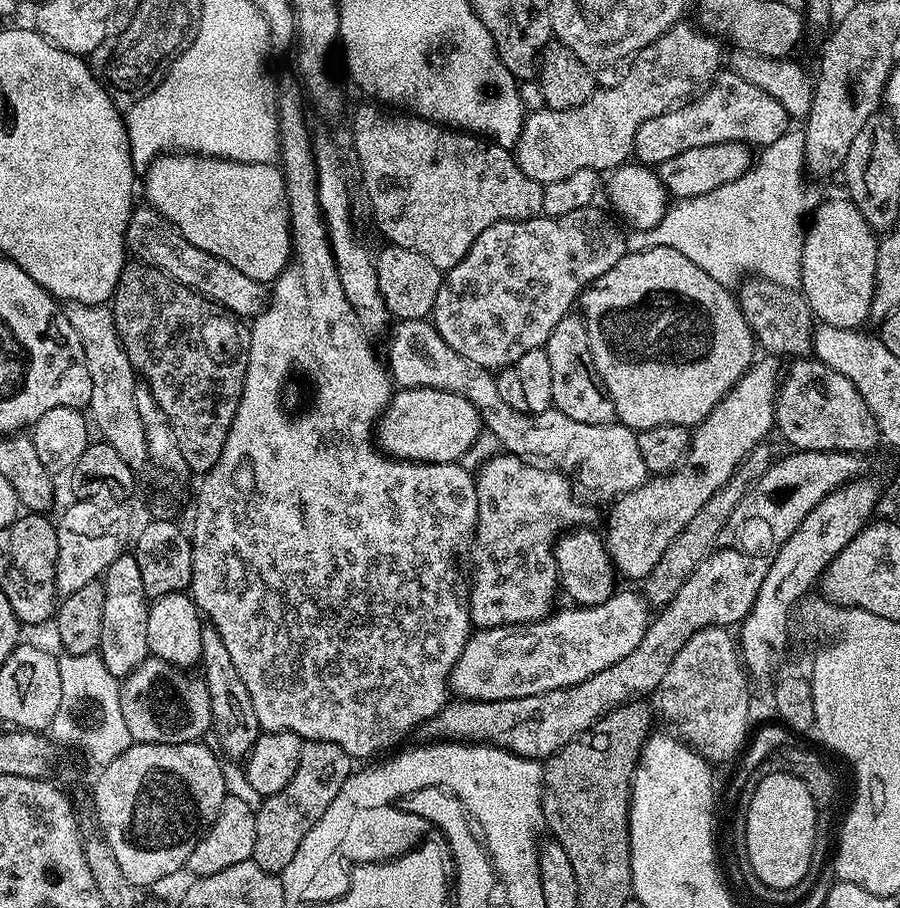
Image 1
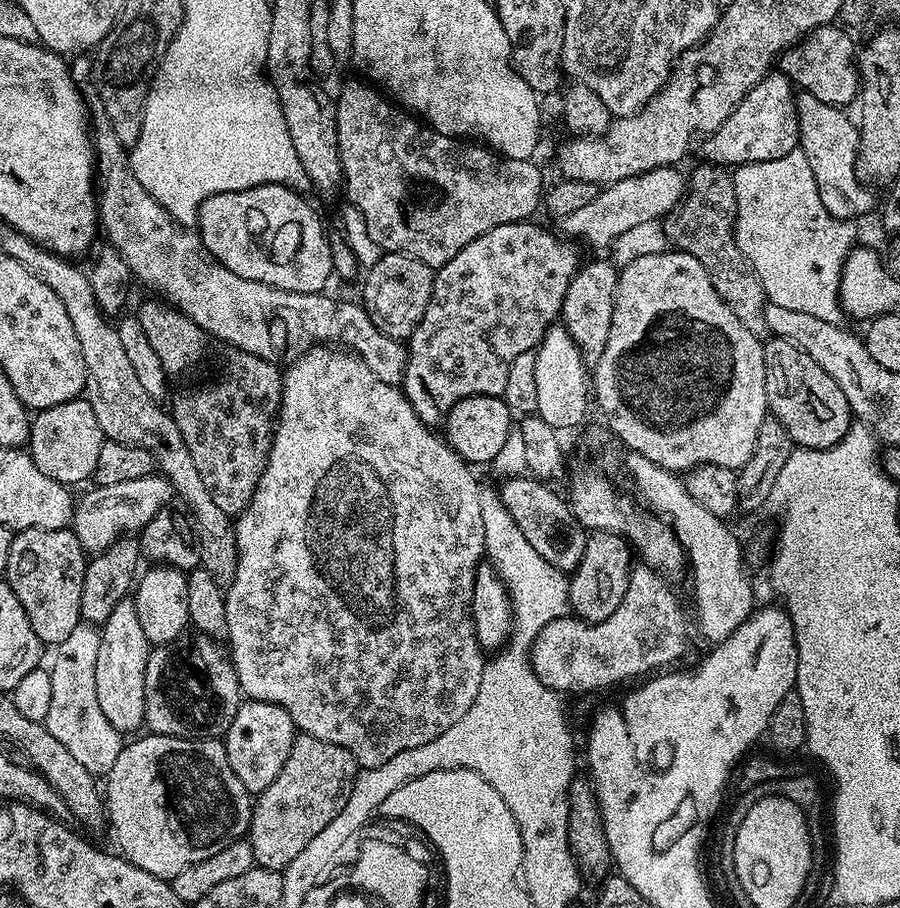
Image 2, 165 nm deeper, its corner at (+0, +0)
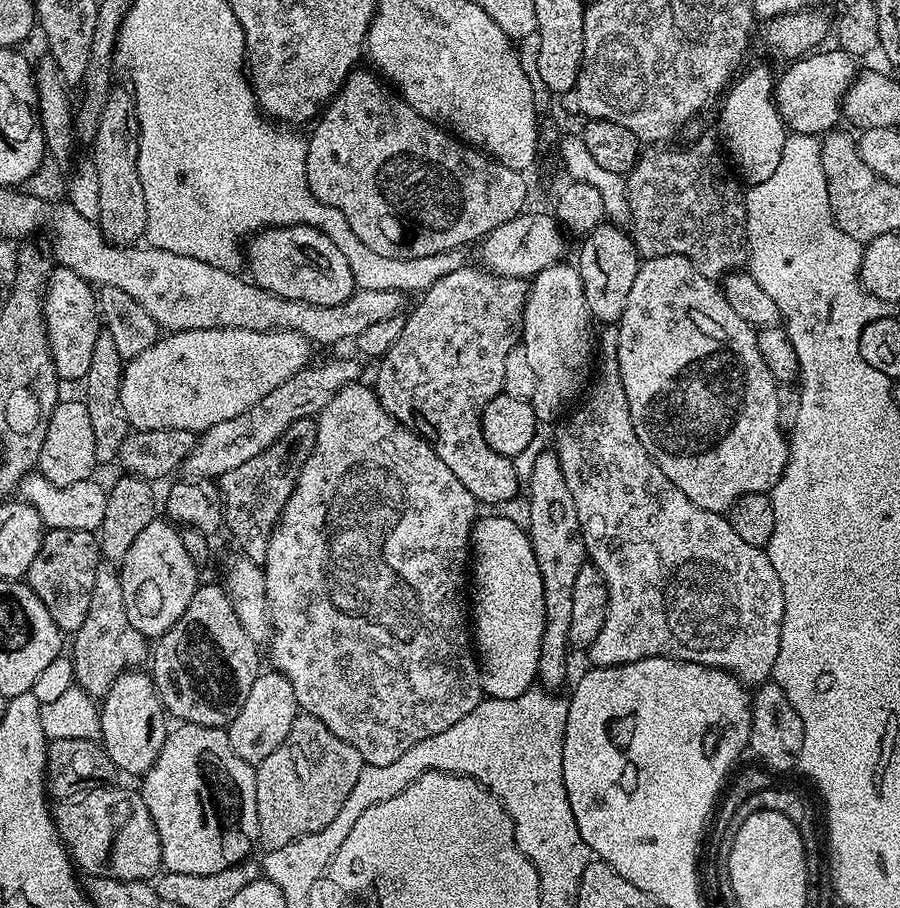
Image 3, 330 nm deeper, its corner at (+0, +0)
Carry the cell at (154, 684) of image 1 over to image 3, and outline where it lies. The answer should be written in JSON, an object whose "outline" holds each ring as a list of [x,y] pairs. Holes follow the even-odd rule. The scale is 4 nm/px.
{"outline":[[[219,583],[197,587],[186,614],[155,641],[150,675],[165,713],[173,721],[227,729],[238,718],[250,686],[260,677],[262,652],[242,630],[238,614]]]}

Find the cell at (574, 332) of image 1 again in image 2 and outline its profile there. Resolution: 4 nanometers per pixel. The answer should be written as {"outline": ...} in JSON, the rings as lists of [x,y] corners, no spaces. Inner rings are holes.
{"outline":[[[611,259],[581,263],[566,290],[564,305],[560,311],[564,329],[574,338],[585,364],[594,366],[606,350],[606,338],[610,338],[610,318],[614,318],[614,298],[620,277],[617,265]]]}

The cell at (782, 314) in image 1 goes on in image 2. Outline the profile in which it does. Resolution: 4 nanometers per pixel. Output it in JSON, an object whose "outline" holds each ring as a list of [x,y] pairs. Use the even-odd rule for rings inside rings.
{"outline":[[[700,162],[692,176],[690,172],[687,177],[684,197],[674,210],[668,212],[662,223],[665,241],[673,249],[690,254],[690,258],[698,258],[718,296],[751,333],[763,337],[767,333],[764,312],[767,296],[757,272],[737,246],[736,199],[731,173],[721,165]]]}

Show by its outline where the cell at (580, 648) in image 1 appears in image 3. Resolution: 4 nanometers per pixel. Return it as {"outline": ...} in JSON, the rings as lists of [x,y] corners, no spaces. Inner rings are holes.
{"outline":[[[608,338],[604,344],[604,352],[608,355],[605,362],[604,377],[591,385],[587,393],[588,401],[569,418],[564,424],[564,429],[556,436],[554,451],[560,459],[562,474],[566,474],[566,486],[570,486],[570,494],[574,494],[574,506],[578,510],[578,522],[584,539],[584,550],[587,559],[592,562],[608,560],[606,567],[606,579],[608,581],[608,595],[610,603],[606,622],[598,638],[586,649],[586,656],[592,659],[591,663],[597,668],[606,666],[618,666],[626,662],[638,662],[642,658],[651,656],[668,656],[671,660],[689,660],[695,664],[705,664],[711,668],[720,668],[723,672],[730,672],[741,684],[745,686],[759,686],[771,677],[774,670],[774,658],[778,658],[778,646],[782,634],[782,618],[784,617],[784,595],[782,594],[782,582],[778,582],[778,574],[774,574],[774,566],[770,566],[770,558],[767,551],[762,548],[750,546],[750,542],[742,542],[736,531],[732,529],[732,523],[721,513],[702,510],[662,474],[662,470],[646,454],[646,446],[638,442],[638,434],[634,432],[634,422],[630,418],[630,406],[626,402],[626,390],[620,381],[615,359],[615,339]]]}

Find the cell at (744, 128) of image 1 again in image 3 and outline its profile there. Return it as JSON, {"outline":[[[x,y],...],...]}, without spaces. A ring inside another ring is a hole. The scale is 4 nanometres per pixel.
{"outline":[[[817,50],[793,60],[784,73],[774,80],[776,109],[785,129],[792,134],[819,137],[837,127],[842,120],[842,105],[846,90],[857,79],[857,61],[848,52]]]}

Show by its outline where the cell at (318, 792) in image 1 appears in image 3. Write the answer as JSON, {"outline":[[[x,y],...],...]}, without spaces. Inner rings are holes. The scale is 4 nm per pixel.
{"outline":[[[297,715],[290,734],[286,734],[286,742],[270,758],[255,765],[259,847],[273,852],[330,826],[338,818],[338,810],[342,810],[346,798],[350,798],[350,790],[354,790],[364,766],[362,754],[350,742],[342,742],[318,718]]]}

